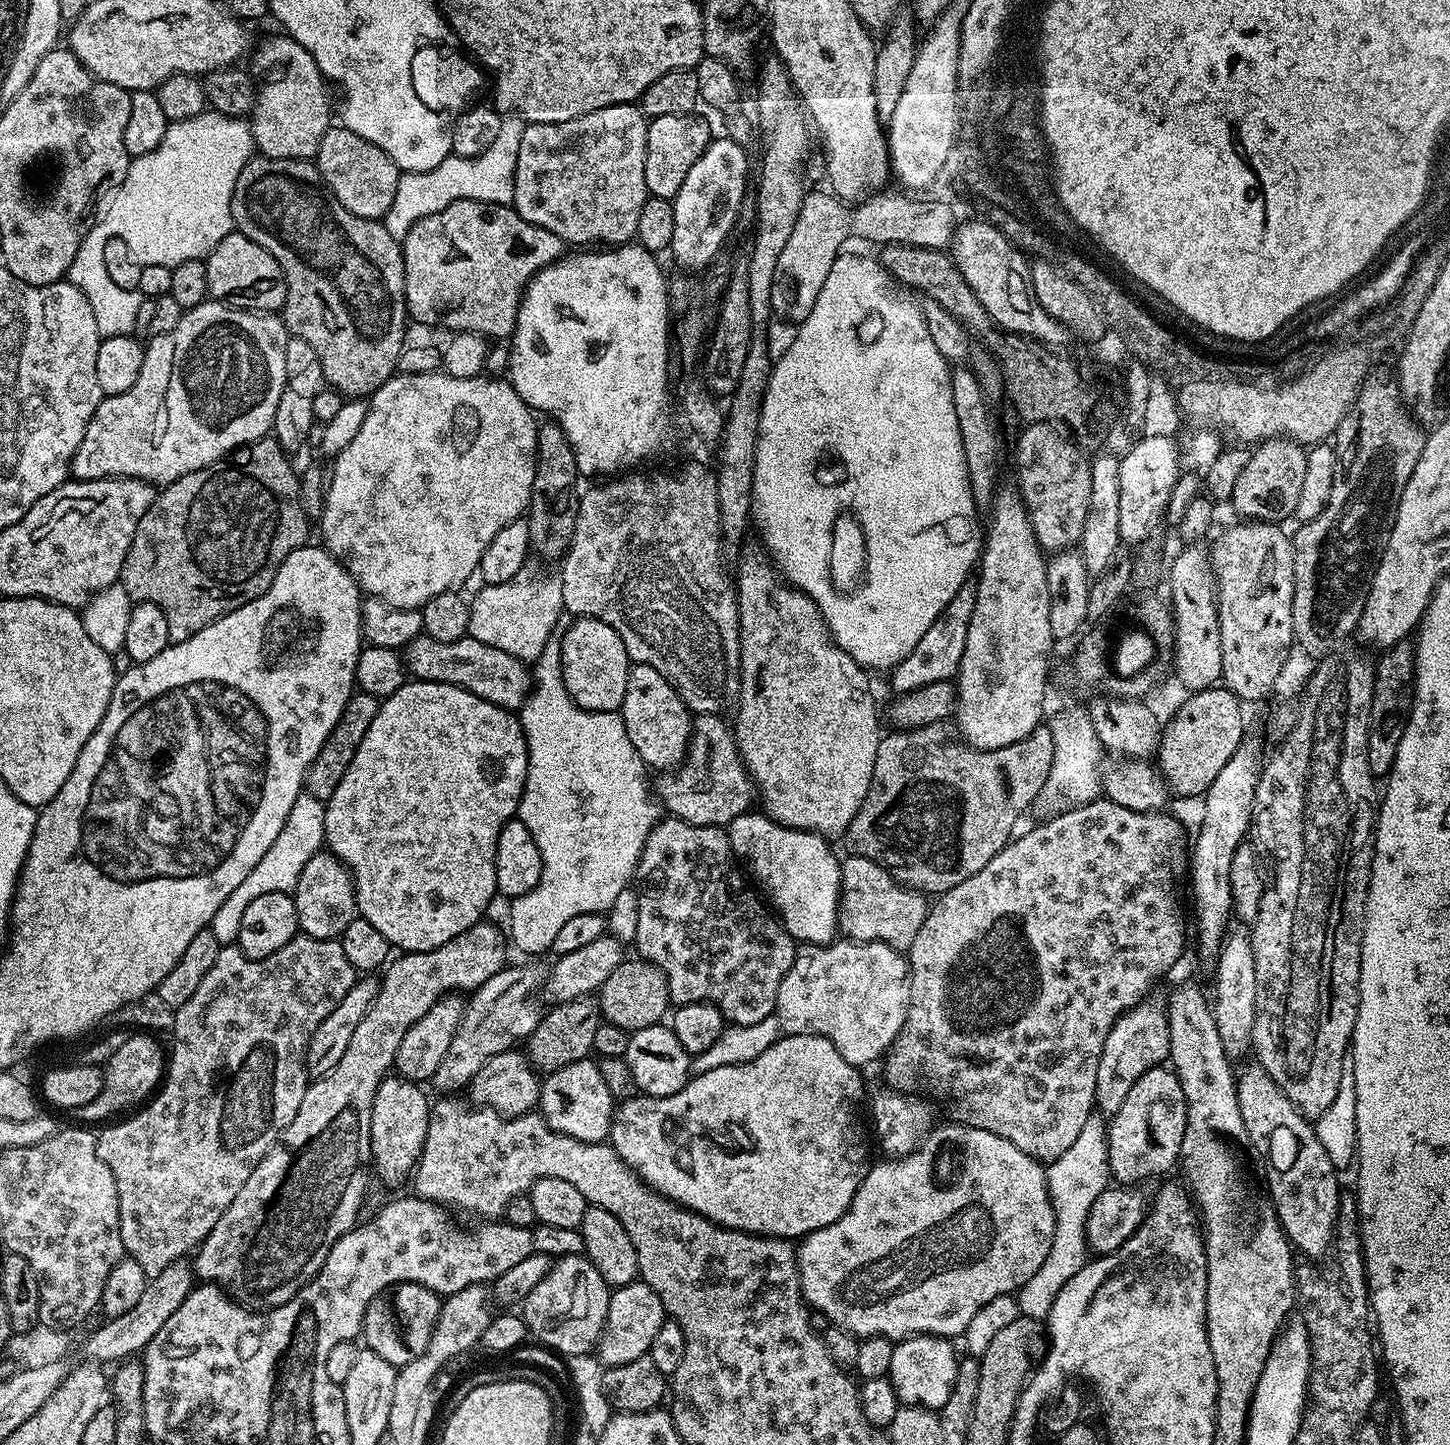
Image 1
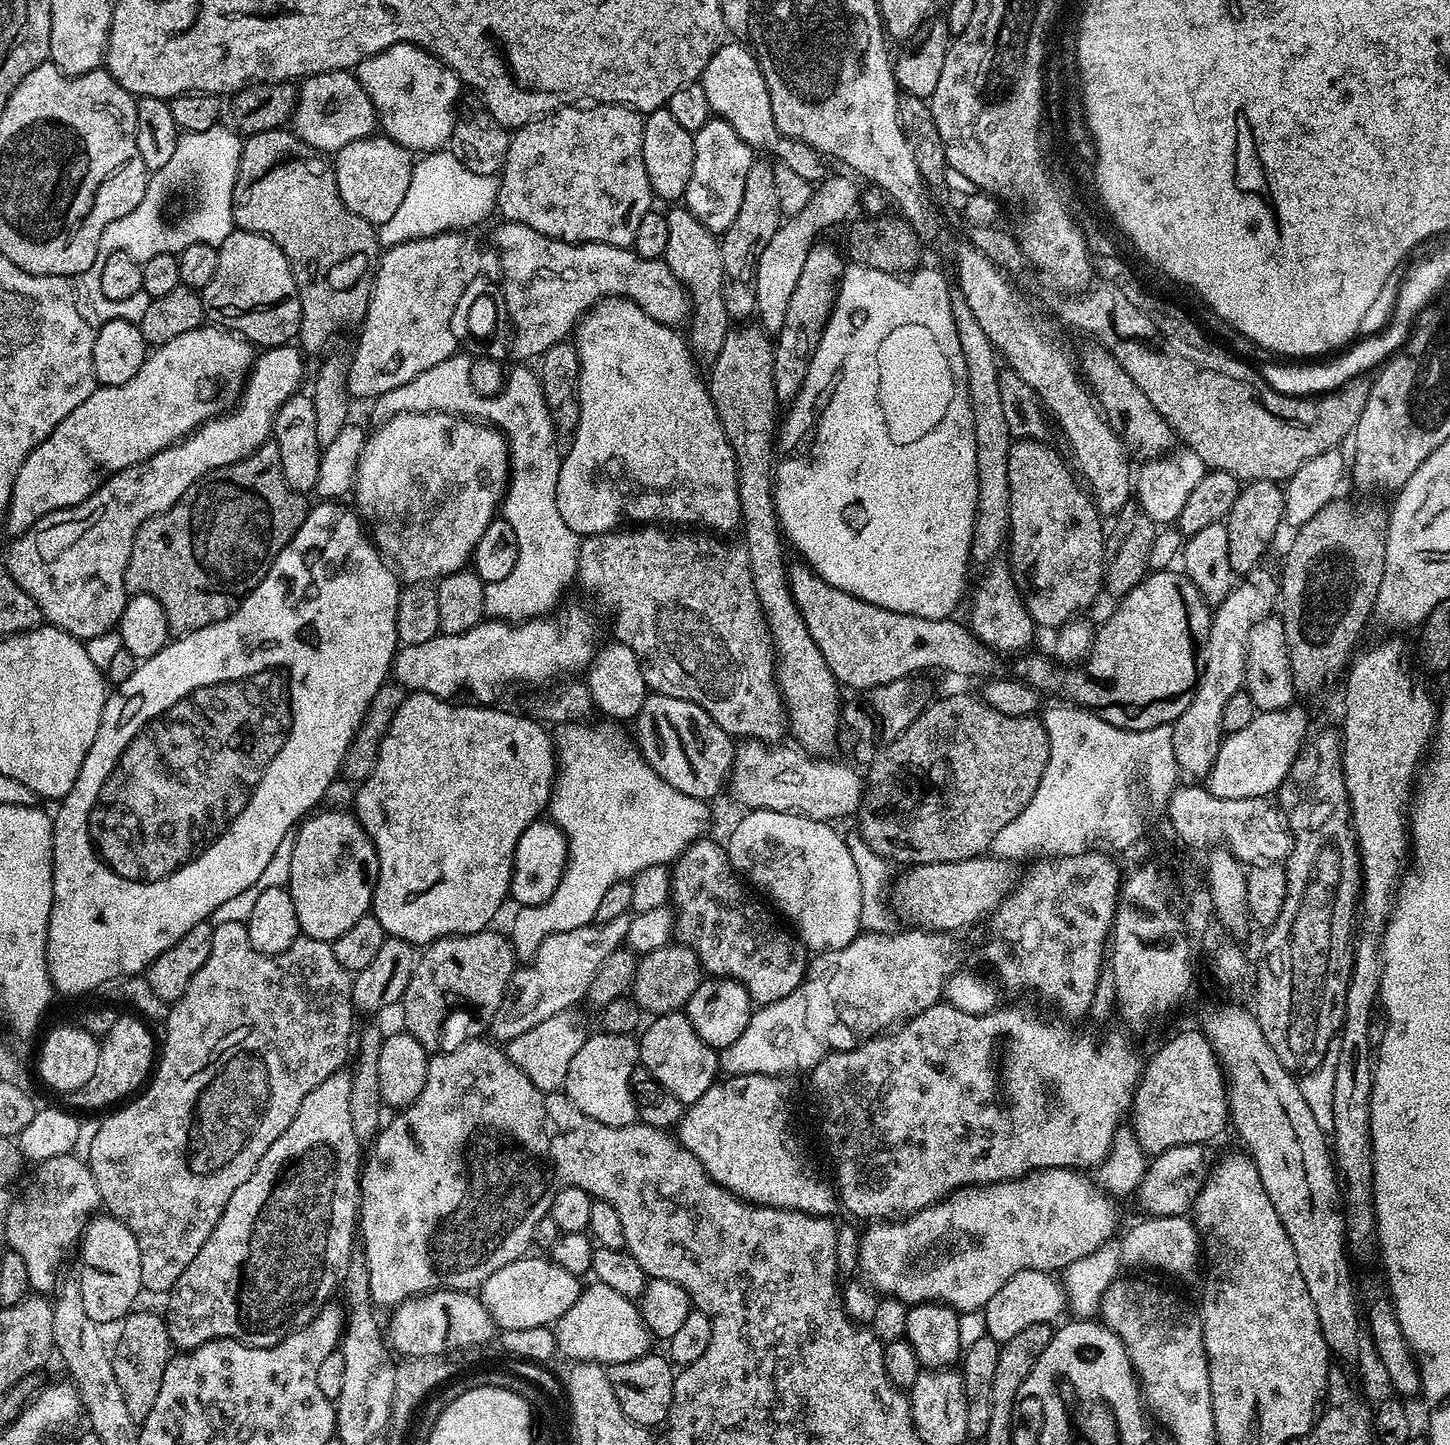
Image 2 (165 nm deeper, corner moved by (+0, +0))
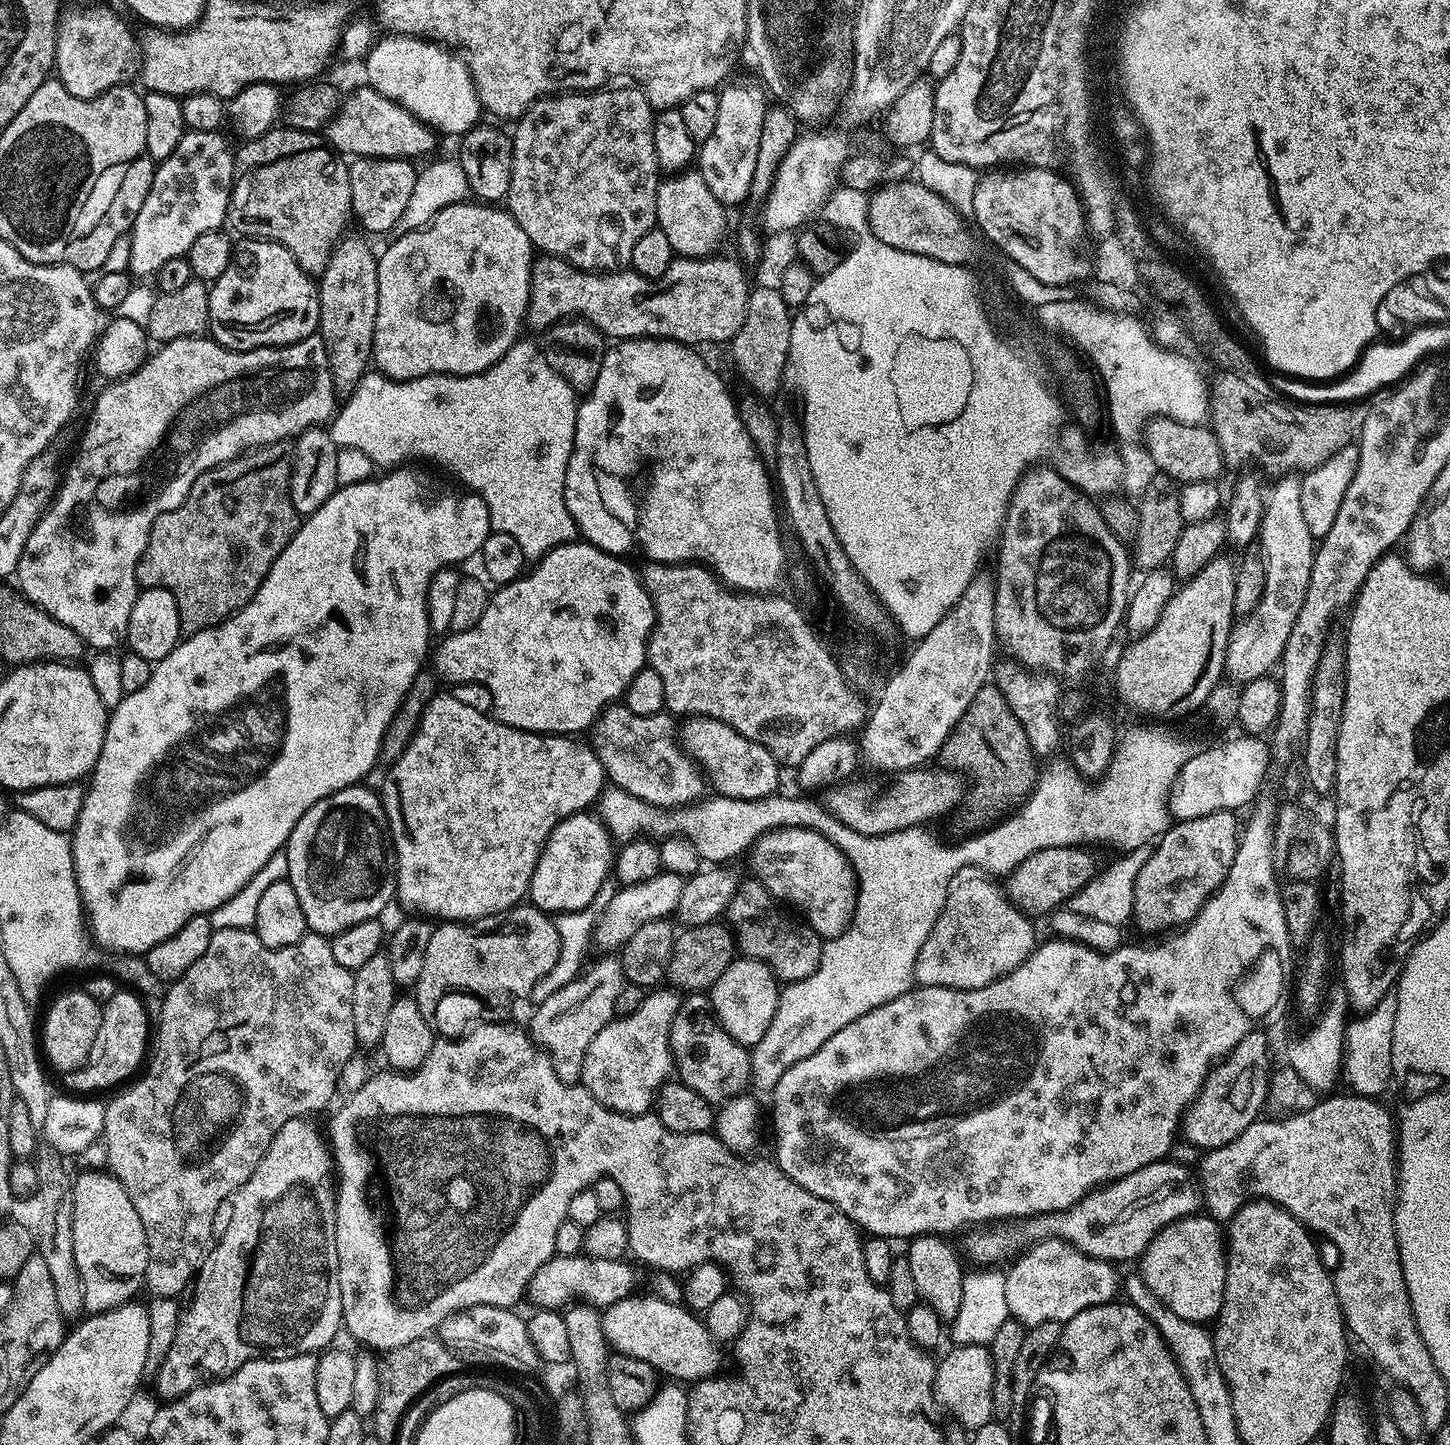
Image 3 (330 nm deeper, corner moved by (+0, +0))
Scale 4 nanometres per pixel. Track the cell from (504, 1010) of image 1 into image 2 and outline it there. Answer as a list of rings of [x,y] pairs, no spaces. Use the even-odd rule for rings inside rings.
[[[622,916],[605,924],[593,922],[544,937],[535,958],[512,973],[510,1002],[505,1002],[492,1019],[491,1039],[496,1042],[513,1040],[518,1034],[526,1034],[530,1026],[538,1026],[538,1022],[546,1022],[546,1018],[554,1018],[559,1012],[575,1009],[575,1004],[587,997],[590,982],[594,980],[594,974],[598,974],[598,966],[624,944],[628,922],[629,917]]]

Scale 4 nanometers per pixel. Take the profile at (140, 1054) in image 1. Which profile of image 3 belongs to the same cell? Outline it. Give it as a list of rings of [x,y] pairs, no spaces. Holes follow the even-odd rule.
[[[117,990],[114,998],[103,1004],[102,1026],[98,1026],[98,1034],[94,1038],[94,1046],[90,1046],[86,1062],[73,1072],[63,1073],[62,1080],[69,1093],[100,1094],[96,1092],[104,1092],[112,1087],[115,1089],[131,1081],[141,1071],[150,1048],[150,1020],[148,1024],[148,1012],[143,1003],[145,1001],[135,991]]]

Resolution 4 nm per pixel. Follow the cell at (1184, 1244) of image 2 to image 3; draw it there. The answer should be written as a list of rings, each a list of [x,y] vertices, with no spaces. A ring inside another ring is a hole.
[[[1193,1214],[1183,1216],[1181,1220],[1175,1220],[1156,1235],[1150,1246],[1144,1251],[1138,1261],[1138,1275],[1144,1279],[1146,1286],[1154,1290],[1154,1294],[1178,1318],[1186,1318],[1195,1324],[1215,1321],[1220,1315],[1225,1294],[1225,1262],[1227,1260],[1226,1238],[1221,1221],[1212,1219],[1207,1214]]]

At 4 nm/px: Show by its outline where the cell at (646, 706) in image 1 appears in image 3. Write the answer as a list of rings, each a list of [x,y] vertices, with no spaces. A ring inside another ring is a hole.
[[[693,716],[682,724],[682,743],[684,751],[696,761],[707,779],[716,787],[721,796],[735,800],[765,800],[773,795],[780,784],[781,765],[758,742],[750,742],[738,730],[726,722],[718,722],[709,716]]]

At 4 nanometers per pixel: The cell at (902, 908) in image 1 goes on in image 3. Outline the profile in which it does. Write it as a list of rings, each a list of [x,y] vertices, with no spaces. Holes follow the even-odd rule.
[[[1058,846],[1038,850],[1038,854],[1030,854],[1030,858],[1026,858],[1026,862],[1022,862],[1006,877],[1006,891],[1009,900],[1021,912],[1032,918],[1040,915],[1043,917],[1045,914],[1067,905],[1068,900],[1087,886],[1098,873],[1096,860],[1088,852],[1091,851],[1084,846],[1075,848]]]

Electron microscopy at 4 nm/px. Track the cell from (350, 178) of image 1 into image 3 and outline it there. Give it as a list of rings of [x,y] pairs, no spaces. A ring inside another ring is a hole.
[[[365,156],[349,163],[352,216],[360,219],[365,233],[391,233],[398,218],[402,218],[402,210],[406,210],[410,203],[410,193],[414,191],[417,171],[417,165],[410,160],[380,160],[376,156]]]

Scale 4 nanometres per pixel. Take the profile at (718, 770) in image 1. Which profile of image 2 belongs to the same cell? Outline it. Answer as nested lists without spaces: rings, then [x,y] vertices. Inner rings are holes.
[[[744,738],[735,745],[736,759],[732,762],[732,775],[730,777],[730,792],[741,804],[741,809],[751,810],[778,810],[798,814],[815,820],[837,822],[843,816],[857,811],[860,801],[864,798],[865,781],[848,764],[835,764],[832,758],[815,758],[799,747],[780,748],[784,746],[769,746],[761,740]]]

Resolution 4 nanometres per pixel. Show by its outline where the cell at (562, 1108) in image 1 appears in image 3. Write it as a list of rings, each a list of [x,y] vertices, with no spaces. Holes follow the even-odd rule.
[[[660,986],[645,995],[642,1006],[634,1010],[634,1014],[616,1016],[602,1030],[598,1030],[594,1042],[590,1042],[590,1050],[586,1050],[586,1058],[582,1062],[580,1083],[586,1091],[594,1094],[602,1106],[627,1116],[645,1115],[655,1105],[657,1093],[669,1083],[674,1072],[672,1047],[670,1046],[670,1026],[674,1016],[678,1014],[682,996],[671,986]]]

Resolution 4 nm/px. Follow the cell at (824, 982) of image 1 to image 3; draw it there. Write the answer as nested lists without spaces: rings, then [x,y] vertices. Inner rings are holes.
[[[979,866],[953,871],[942,914],[916,959],[914,980],[917,985],[962,990],[981,988],[1010,974],[1037,947],[1033,921],[1009,900],[1007,891],[995,882]]]

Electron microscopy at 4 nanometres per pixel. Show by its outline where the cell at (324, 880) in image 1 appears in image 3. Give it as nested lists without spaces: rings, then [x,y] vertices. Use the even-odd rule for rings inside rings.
[[[364,787],[343,788],[318,802],[314,802],[314,806],[310,806],[310,810],[306,810],[306,814],[302,814],[302,818],[298,818],[298,826],[294,826],[286,845],[288,858],[288,875],[286,879],[290,882],[290,886],[294,886],[294,894],[298,894],[298,902],[302,906],[302,914],[308,923],[308,932],[317,932],[319,936],[331,938],[342,930],[350,930],[350,926],[354,926],[358,922],[377,919],[381,915],[379,912],[388,903],[393,903],[396,894],[396,851],[392,845],[392,835],[390,834],[384,803],[375,791],[371,792],[370,789]]]

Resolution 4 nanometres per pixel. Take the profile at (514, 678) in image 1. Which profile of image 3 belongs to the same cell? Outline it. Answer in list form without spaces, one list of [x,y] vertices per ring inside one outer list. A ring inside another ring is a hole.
[[[622,702],[614,703],[605,708],[592,725],[590,743],[602,762],[605,777],[626,794],[647,804],[653,804],[655,808],[679,810],[697,803],[705,795],[703,792],[704,784],[706,788],[706,776],[696,761],[684,751],[681,737],[678,735],[677,717],[667,711],[658,714],[634,714],[634,710],[630,710]]]

